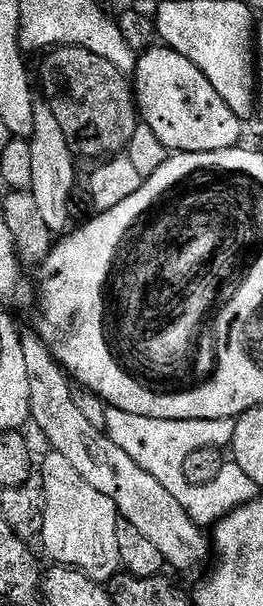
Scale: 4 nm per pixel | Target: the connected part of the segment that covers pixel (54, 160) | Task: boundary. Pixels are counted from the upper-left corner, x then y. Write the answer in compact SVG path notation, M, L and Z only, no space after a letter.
M45 100L34 103L34 131L28 139L32 148L32 184L29 192L36 196L36 205L44 224L51 232L65 231L70 222L70 197L74 194L74 158L71 139L60 128L52 108Z

